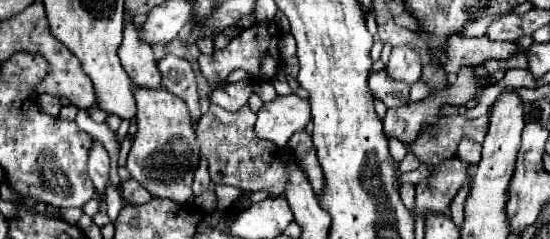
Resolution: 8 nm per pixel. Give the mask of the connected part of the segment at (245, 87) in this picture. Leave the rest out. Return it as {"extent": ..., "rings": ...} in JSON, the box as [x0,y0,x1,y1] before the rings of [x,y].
{"extent":[211,80,253,110],"rings":[[[239,80],[235,84],[225,82],[225,86],[219,86],[211,92],[211,102],[225,108],[225,110],[239,110],[243,104],[247,104],[249,96],[253,92],[253,86],[247,80]]]}

